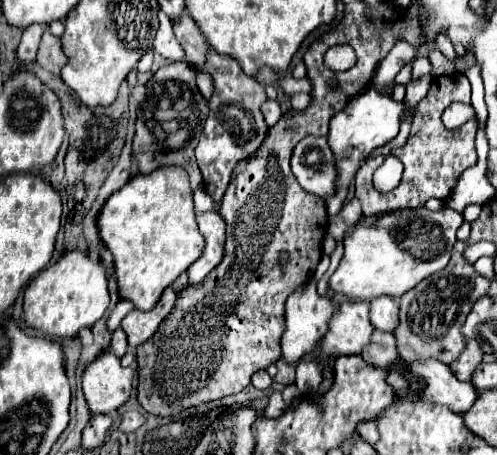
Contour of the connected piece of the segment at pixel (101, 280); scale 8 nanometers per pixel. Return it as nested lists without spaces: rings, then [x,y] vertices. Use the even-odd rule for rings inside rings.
[[[68,250],[56,264],[42,270],[24,292],[26,324],[50,336],[76,336],[80,328],[92,326],[108,308],[108,276],[100,260],[90,260],[80,250]]]

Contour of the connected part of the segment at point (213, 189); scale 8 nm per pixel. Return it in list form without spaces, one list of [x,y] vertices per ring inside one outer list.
[[[212,50],[208,54],[208,64],[204,66],[204,70],[212,74],[216,92],[208,102],[210,114],[206,118],[200,142],[196,146],[196,160],[204,178],[204,190],[212,196],[214,204],[218,206],[230,184],[236,164],[240,164],[240,160],[256,156],[260,144],[268,136],[268,124],[264,122],[264,116],[260,112],[260,106],[264,100],[268,100],[268,96],[264,92],[264,86],[256,78],[246,76],[240,68],[240,62],[232,60],[230,56],[220,56]]]

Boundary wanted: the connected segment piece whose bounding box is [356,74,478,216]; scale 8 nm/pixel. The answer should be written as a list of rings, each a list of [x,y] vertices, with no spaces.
[[[462,74],[442,76],[432,82],[428,96],[424,100],[420,100],[420,104],[416,106],[408,142],[402,148],[390,152],[392,156],[400,158],[400,162],[404,164],[404,176],[402,176],[402,182],[396,188],[396,192],[380,194],[372,186],[372,174],[382,164],[382,156],[376,156],[374,160],[366,162],[360,168],[360,172],[356,174],[356,198],[362,202],[364,216],[372,216],[372,214],[388,212],[388,210],[400,210],[400,208],[408,208],[408,206],[418,208],[418,206],[424,206],[424,200],[428,200],[428,198],[446,200],[452,194],[458,176],[466,168],[470,168],[478,162],[476,146],[474,146],[478,124],[474,120],[470,120],[456,130],[446,130],[442,124],[442,114],[452,102],[470,102],[470,82]]]

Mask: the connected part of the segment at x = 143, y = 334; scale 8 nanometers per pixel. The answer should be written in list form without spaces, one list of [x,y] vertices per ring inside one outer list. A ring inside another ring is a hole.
[[[168,286],[162,292],[162,298],[158,300],[158,304],[152,310],[148,310],[148,312],[132,310],[122,320],[122,328],[124,328],[124,332],[128,336],[128,344],[132,348],[140,346],[142,342],[146,342],[156,332],[156,328],[160,326],[160,322],[170,314],[170,310],[174,306],[174,300],[176,300],[176,292]]]

